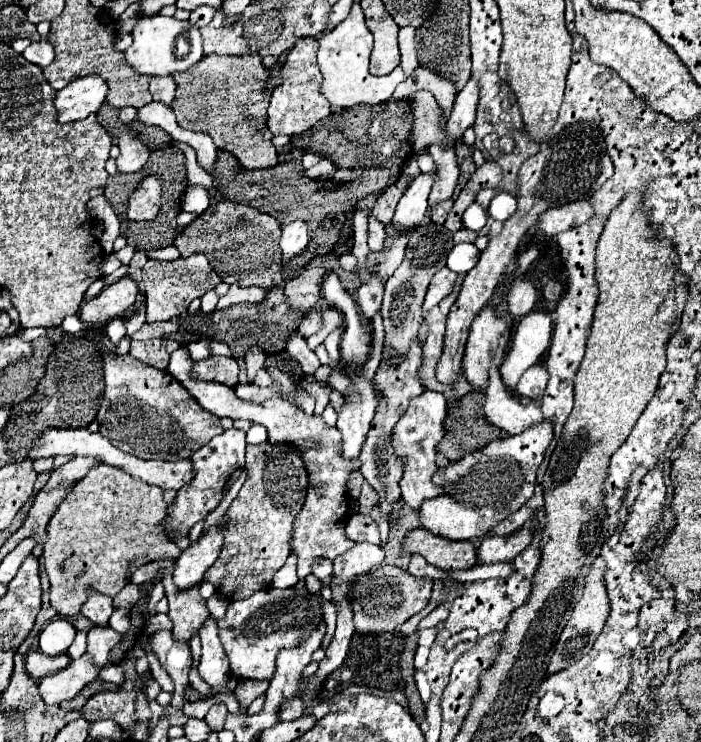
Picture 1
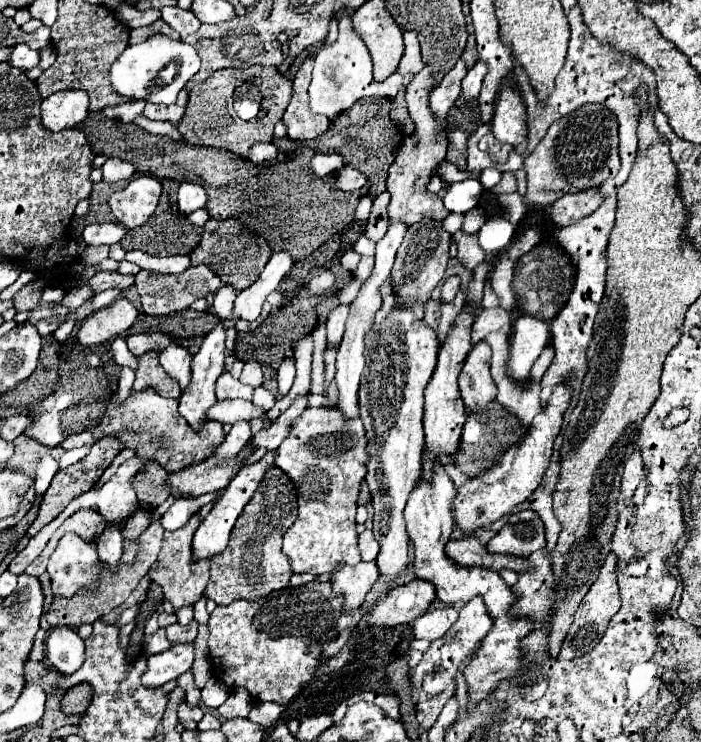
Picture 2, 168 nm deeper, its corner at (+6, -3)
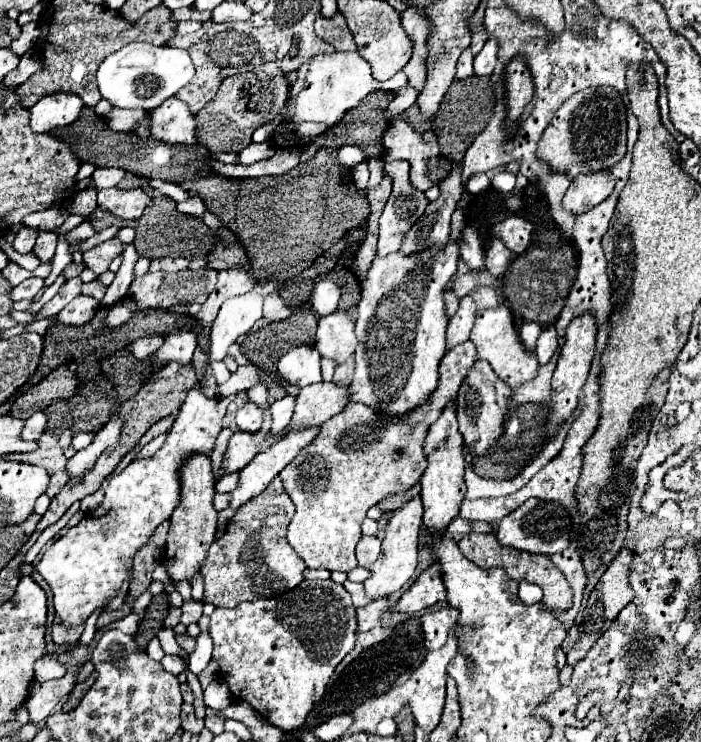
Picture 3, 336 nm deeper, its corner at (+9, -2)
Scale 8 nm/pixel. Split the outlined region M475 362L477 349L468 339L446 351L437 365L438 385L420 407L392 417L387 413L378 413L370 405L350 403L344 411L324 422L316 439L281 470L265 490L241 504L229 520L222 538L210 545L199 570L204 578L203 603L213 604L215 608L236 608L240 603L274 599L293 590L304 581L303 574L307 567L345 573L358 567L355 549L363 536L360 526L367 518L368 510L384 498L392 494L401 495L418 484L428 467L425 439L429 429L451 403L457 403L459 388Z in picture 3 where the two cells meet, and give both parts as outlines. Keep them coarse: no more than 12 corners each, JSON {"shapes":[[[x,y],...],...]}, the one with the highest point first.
{"shapes":[[[447,350],[404,415],[350,403],[280,471],[287,540],[346,573],[368,510],[418,484],[425,439],[469,376]],[[280,475],[241,504],[199,570],[236,608],[303,582]]]}

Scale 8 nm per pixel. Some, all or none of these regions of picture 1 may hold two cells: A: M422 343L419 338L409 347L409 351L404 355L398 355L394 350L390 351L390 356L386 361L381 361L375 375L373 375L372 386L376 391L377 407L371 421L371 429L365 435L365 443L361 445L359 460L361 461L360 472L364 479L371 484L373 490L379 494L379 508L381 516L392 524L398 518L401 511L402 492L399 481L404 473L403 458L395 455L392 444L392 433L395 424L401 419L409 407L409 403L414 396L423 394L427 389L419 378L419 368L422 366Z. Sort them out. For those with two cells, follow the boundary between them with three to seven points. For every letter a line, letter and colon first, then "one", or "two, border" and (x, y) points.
A: one

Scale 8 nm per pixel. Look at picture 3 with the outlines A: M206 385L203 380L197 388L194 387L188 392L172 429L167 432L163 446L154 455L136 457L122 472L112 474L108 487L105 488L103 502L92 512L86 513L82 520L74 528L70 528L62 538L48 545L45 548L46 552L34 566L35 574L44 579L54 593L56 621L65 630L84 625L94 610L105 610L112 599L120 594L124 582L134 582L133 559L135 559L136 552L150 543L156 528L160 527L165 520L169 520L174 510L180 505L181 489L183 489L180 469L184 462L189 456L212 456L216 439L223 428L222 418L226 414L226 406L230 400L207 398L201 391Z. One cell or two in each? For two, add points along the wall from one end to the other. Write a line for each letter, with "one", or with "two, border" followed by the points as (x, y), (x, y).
A: one

